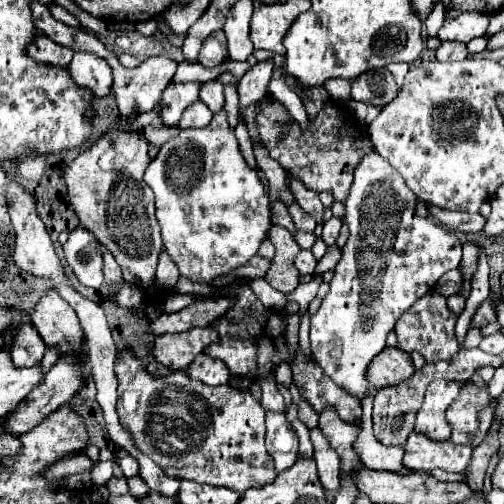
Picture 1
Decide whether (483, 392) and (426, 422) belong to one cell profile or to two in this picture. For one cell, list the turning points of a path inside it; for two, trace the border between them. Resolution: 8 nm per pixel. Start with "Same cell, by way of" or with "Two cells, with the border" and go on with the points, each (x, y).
Two cells, with the border (450, 440), (451, 430), (446, 422), (446, 410), (458, 397), (462, 383)

